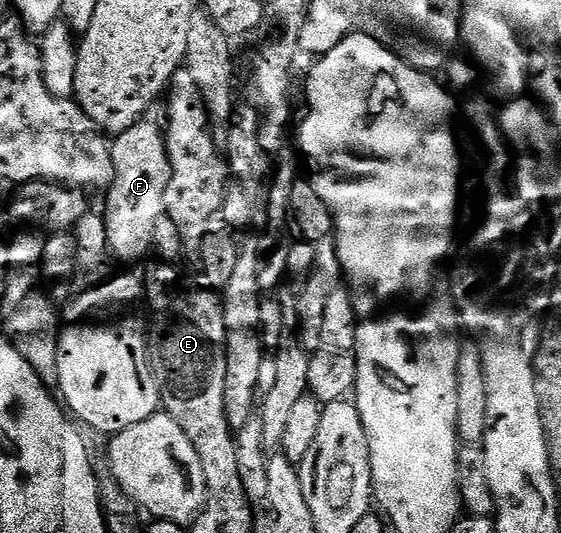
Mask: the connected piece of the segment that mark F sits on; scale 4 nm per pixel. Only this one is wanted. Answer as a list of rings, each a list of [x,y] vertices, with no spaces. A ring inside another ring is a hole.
[[[152,107],[129,127],[129,131],[118,134],[111,141],[113,155],[113,171],[115,178],[110,189],[106,190],[107,209],[105,208],[105,227],[109,235],[112,258],[119,261],[139,261],[153,249],[153,231],[157,227],[157,219],[165,216],[163,204],[165,191],[171,178],[171,164],[167,154],[167,111],[163,107]]]

